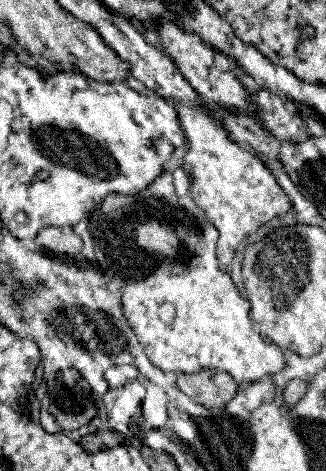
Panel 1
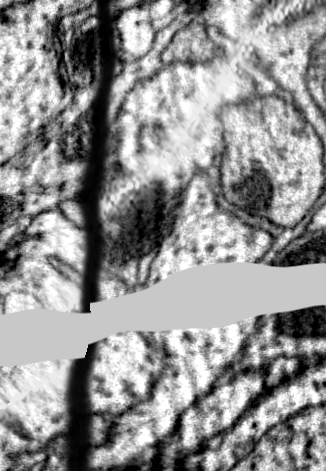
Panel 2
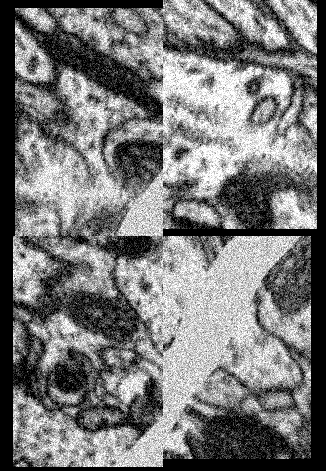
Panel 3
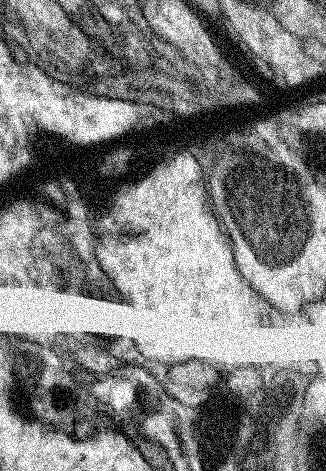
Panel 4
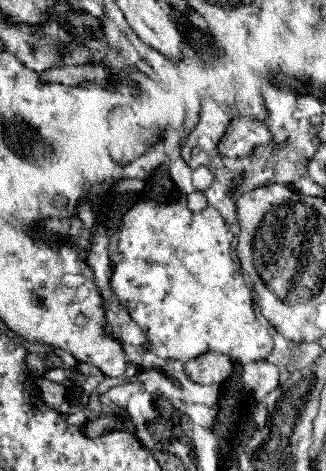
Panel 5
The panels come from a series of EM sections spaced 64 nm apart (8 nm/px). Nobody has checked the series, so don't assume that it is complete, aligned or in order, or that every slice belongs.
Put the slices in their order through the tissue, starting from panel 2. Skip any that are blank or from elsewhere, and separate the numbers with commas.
2, 1, 3, 4, 5

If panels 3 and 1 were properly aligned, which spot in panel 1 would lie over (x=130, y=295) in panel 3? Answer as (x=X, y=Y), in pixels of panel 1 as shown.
(x=125, y=311)

